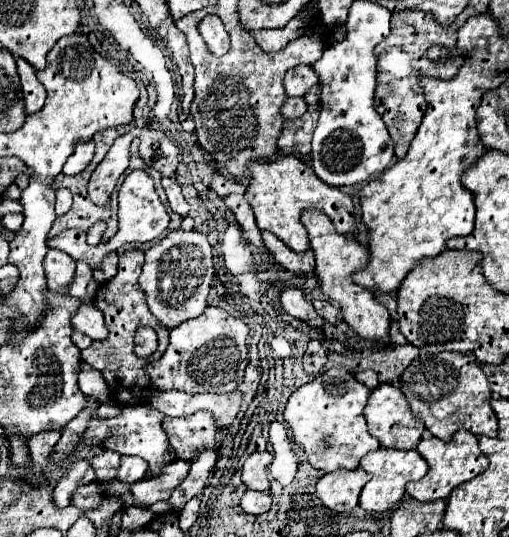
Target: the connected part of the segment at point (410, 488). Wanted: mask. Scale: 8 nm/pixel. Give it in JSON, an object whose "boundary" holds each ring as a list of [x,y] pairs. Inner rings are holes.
{"boundary":[[[460,429],[460,433],[456,433],[450,443],[436,437],[424,437],[416,449],[430,465],[428,473],[422,479],[406,485],[406,493],[416,501],[446,499],[454,487],[458,487],[464,481],[474,479],[488,467],[488,457],[478,449],[478,437],[466,429]]]}

